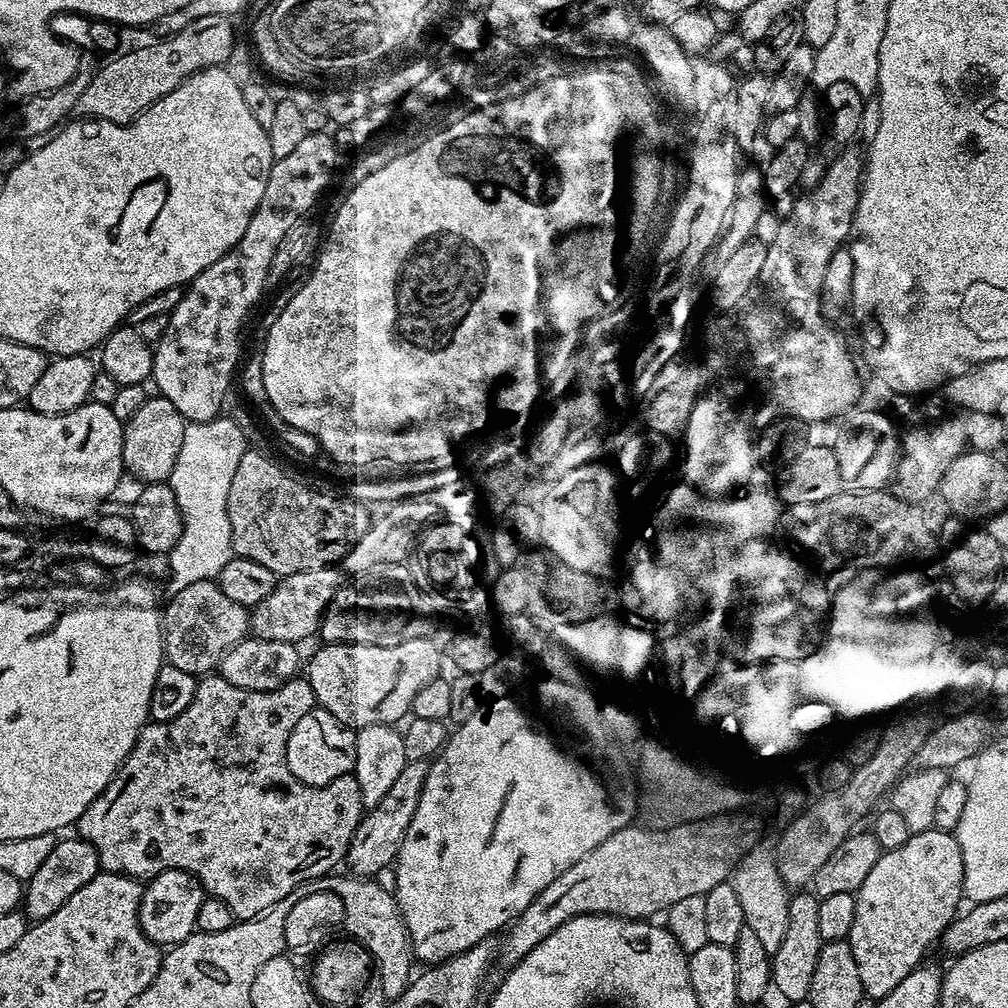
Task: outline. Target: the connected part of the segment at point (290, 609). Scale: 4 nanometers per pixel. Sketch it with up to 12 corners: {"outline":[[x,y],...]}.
{"outline":[[339,567],[277,579],[250,612],[251,635],[315,637]]}

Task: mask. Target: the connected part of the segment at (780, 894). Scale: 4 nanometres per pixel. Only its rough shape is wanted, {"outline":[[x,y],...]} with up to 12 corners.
{"outline":[[753,847],[730,883],[744,927],[771,954],[786,938],[790,890]]}

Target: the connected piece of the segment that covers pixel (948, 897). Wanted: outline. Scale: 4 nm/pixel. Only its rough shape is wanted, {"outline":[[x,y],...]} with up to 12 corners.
{"outline":[[933,826],[881,851],[847,942],[865,997],[920,967],[965,899]]}

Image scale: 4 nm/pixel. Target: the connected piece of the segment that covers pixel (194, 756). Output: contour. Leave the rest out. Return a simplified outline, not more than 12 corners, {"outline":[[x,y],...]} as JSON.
{"outline":[[197,679],[149,722],[79,839],[177,868],[253,920],[347,857],[355,775],[311,788],[317,707]]}

